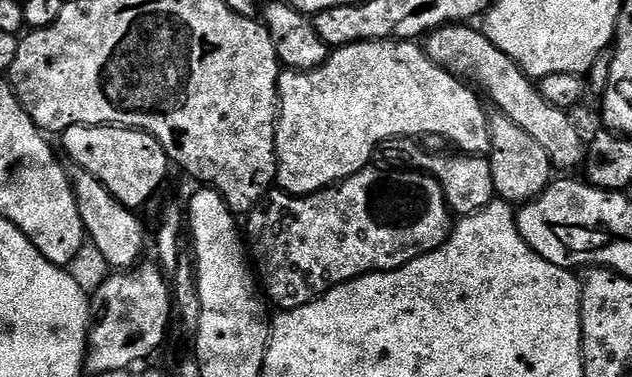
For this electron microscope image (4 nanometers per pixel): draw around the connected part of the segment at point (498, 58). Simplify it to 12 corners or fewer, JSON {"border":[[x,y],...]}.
{"border":[[467,23],[426,34],[428,59],[481,90],[549,155],[578,170],[572,114],[486,33]]}

